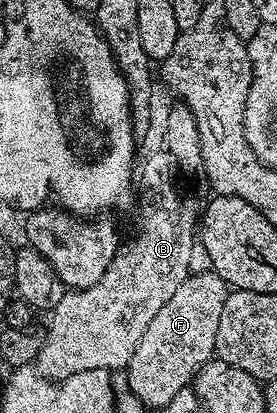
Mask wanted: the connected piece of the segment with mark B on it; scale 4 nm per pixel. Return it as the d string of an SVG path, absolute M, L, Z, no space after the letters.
M158 153L153 155L145 164L141 167L141 204L137 207L137 228L133 231L133 236L129 240L120 244L117 255L111 261L111 265L107 265L107 269L99 281L95 285L91 285L87 289L82 291L75 291L72 289L66 290L62 294L61 299L54 305L49 319L49 332L44 332L41 348L37 354L35 360L35 371L42 377L48 377L53 381L60 381L71 377L75 373L80 371L90 371L91 369L99 369L100 371L108 371L110 373L116 373L117 370L128 368L131 361L131 353L135 353L135 345L139 345L139 337L143 337L143 333L147 329L147 325L151 325L151 317L154 311L163 309L163 305L167 305L167 301L171 301L172 295L175 294L175 289L179 289L179 285L184 279L189 278L191 274L191 268L189 268L189 258L193 255L193 247L195 251L195 219L189 216L189 211L185 208L185 203L181 200L181 195L177 192L177 187L173 184L173 175L175 176L175 167L171 162L168 155L164 153Z

